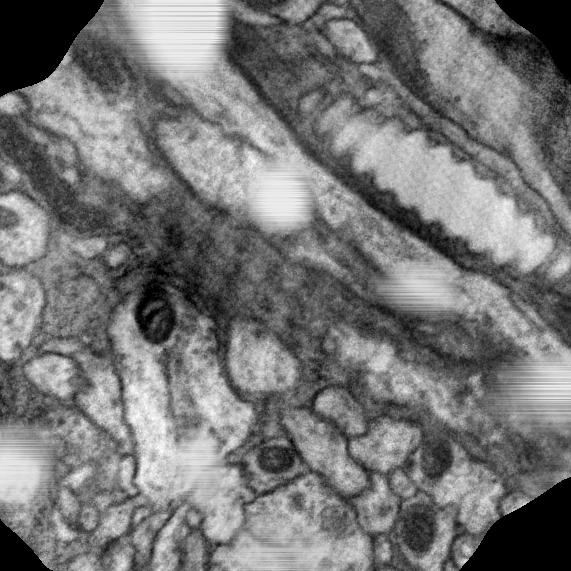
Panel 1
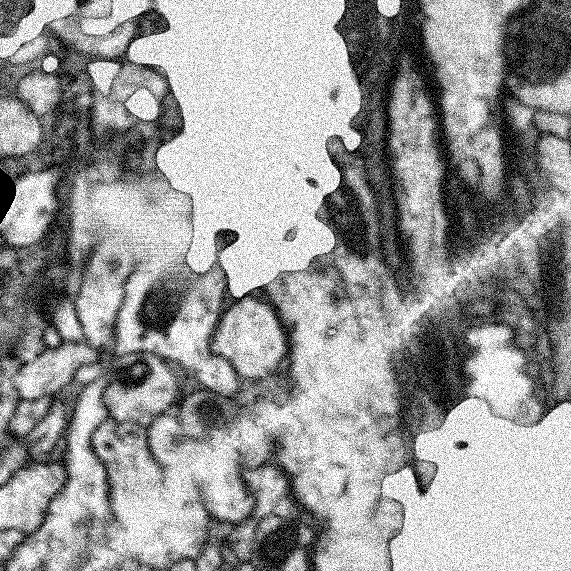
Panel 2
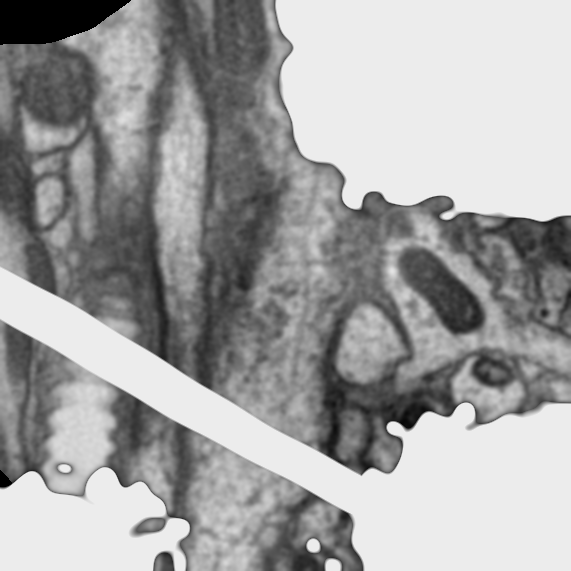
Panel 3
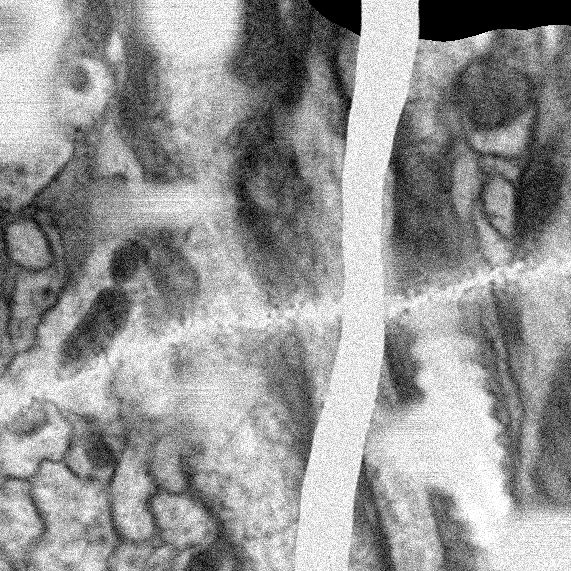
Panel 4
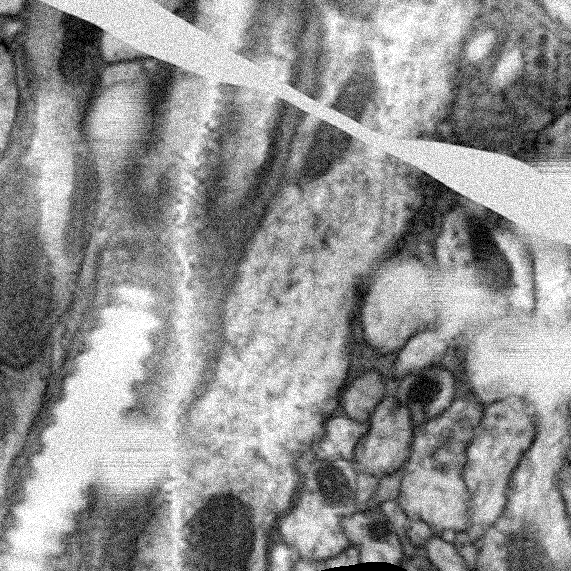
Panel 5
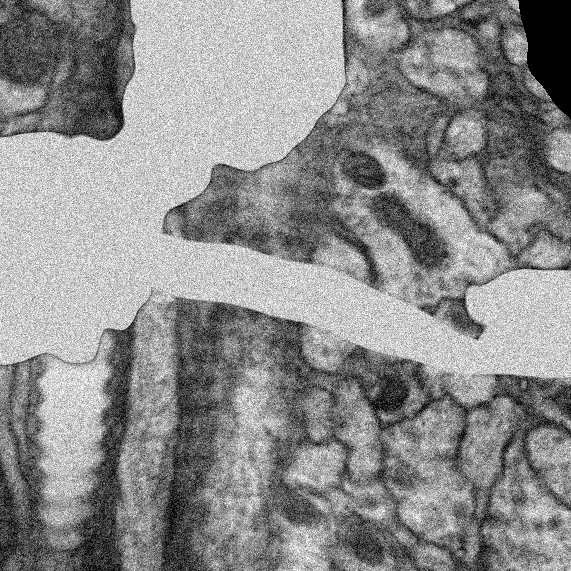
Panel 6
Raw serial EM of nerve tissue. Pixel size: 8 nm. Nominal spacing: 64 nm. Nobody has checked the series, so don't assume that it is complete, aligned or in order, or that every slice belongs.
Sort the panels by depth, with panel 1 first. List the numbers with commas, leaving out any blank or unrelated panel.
1, 6, 4, 3, 2, 5

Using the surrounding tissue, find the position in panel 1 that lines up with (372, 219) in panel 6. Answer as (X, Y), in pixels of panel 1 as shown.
(193, 359)

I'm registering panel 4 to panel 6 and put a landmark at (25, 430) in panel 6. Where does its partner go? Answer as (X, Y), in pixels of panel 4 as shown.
(510, 419)

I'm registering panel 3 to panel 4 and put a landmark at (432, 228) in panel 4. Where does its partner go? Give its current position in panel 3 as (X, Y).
(118, 218)

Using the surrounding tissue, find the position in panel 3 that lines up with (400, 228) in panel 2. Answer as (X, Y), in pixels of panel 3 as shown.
(203, 264)

